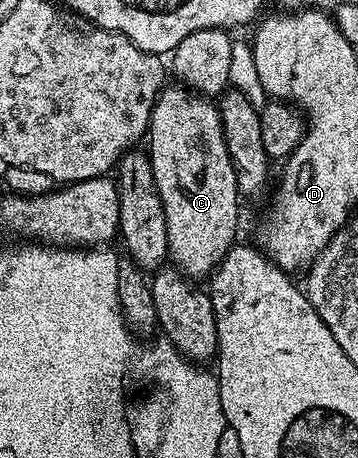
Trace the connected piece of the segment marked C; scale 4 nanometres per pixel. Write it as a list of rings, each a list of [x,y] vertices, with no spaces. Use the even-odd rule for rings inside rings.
[[[182,84],[164,85],[159,91],[159,98],[153,104],[153,112],[151,113],[151,125],[149,127],[149,139],[151,138],[151,150],[149,149],[149,157],[151,159],[151,167],[153,168],[153,180],[157,192],[163,201],[165,208],[165,232],[169,236],[169,248],[167,253],[170,261],[174,263],[178,269],[182,270],[188,278],[192,280],[206,279],[208,275],[214,271],[219,262],[225,255],[230,252],[232,246],[236,245],[237,238],[235,233],[239,230],[239,203],[241,197],[239,195],[237,176],[235,175],[233,164],[230,162],[229,149],[226,148],[225,136],[223,135],[221,116],[219,115],[218,105],[210,97],[197,94],[193,90],[188,90]]]

